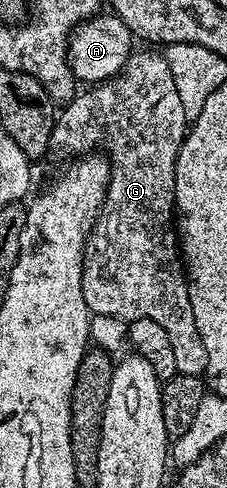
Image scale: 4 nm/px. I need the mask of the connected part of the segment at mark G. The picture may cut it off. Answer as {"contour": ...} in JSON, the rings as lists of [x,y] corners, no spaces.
{"contour":[[[134,50],[124,67],[113,78],[82,90],[73,96],[72,101],[60,108],[59,114],[53,120],[52,146],[56,150],[58,147],[65,155],[73,155],[69,157],[84,157],[100,149],[109,160],[109,188],[105,194],[105,204],[101,206],[101,214],[98,215],[93,230],[89,233],[89,240],[85,242],[85,256],[83,257],[83,301],[87,301],[90,312],[93,315],[103,314],[109,318],[121,318],[126,321],[150,319],[163,325],[163,329],[167,329],[167,337],[171,337],[171,349],[175,353],[177,373],[179,375],[204,376],[207,369],[207,349],[203,349],[203,341],[195,329],[195,313],[191,309],[189,284],[179,250],[179,236],[175,226],[175,161],[181,148],[181,142],[185,139],[187,120],[183,113],[183,101],[179,101],[179,92],[175,89],[175,77],[171,77],[171,65],[167,65],[164,54],[160,50],[145,50],[149,51]]]}

